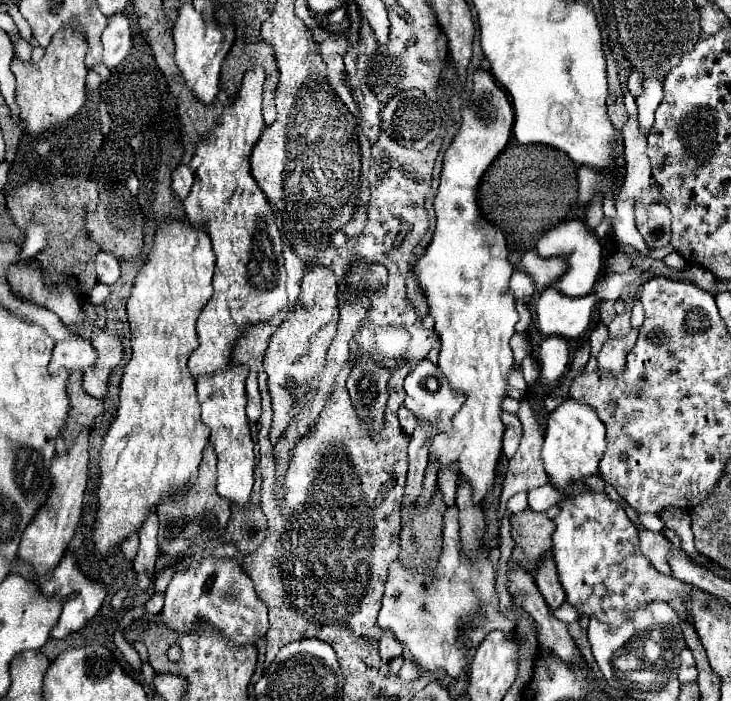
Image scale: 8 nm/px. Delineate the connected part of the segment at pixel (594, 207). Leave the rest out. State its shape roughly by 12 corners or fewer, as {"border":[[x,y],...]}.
{"border":[[600,196],[586,208],[586,226],[594,230],[602,222]]}

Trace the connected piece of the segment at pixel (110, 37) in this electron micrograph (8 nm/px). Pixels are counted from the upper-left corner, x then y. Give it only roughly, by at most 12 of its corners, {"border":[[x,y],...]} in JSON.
{"border":[[126,12],[110,16],[102,32],[104,64],[116,68],[132,48]]}

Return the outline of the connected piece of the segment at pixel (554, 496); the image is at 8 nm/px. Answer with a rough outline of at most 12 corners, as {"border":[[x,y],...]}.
{"border":[[552,484],[528,492],[528,506],[544,512],[560,502]]}

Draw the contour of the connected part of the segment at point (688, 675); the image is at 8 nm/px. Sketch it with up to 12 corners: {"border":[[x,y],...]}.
{"border":[[690,650],[680,654],[680,682],[696,682],[698,668]]}

